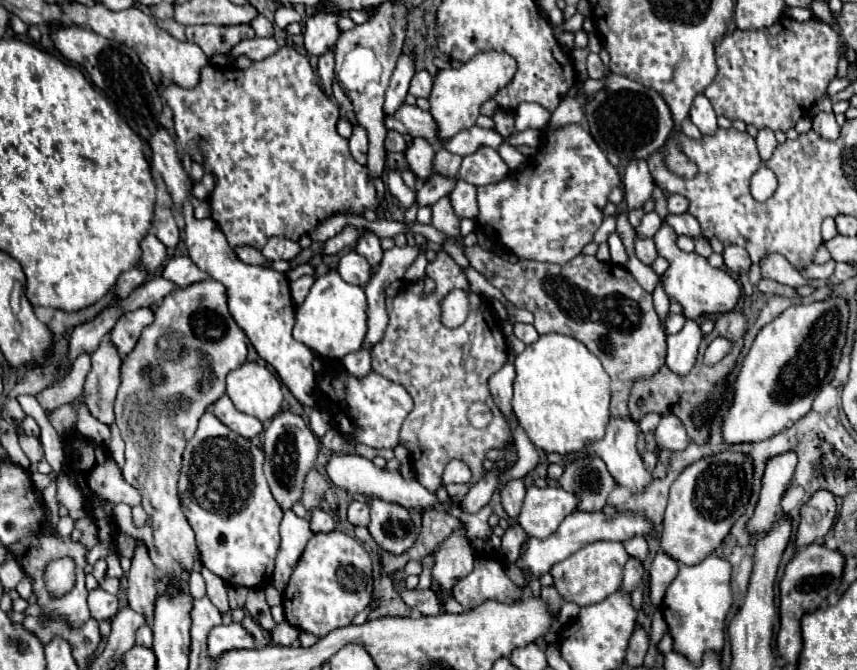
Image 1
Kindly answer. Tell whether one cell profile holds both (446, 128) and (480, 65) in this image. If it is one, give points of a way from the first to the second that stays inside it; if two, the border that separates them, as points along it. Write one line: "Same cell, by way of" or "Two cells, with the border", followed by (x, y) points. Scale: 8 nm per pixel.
Same cell, by way of (465, 97)

